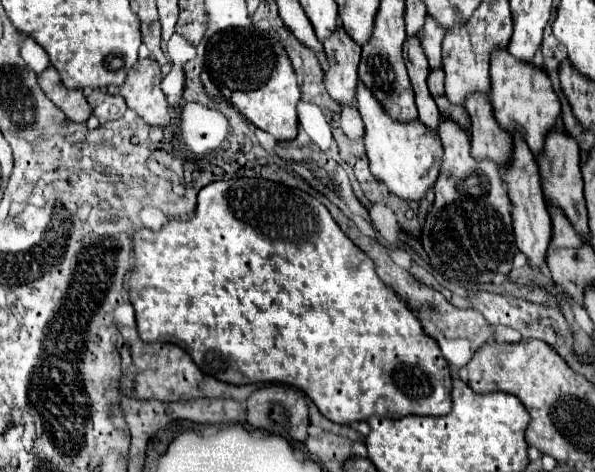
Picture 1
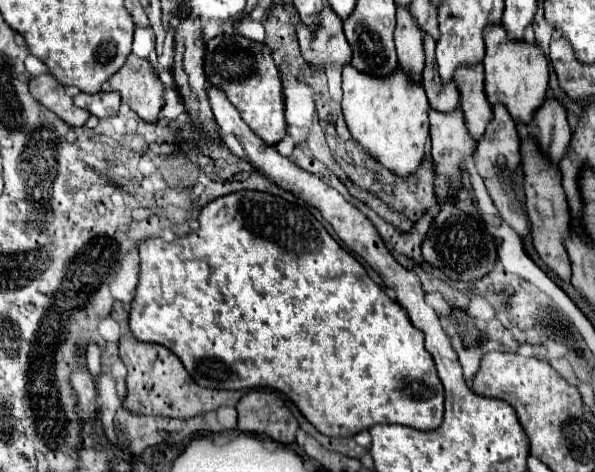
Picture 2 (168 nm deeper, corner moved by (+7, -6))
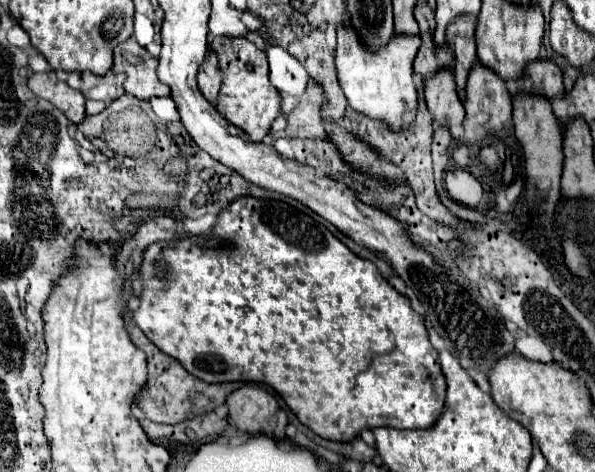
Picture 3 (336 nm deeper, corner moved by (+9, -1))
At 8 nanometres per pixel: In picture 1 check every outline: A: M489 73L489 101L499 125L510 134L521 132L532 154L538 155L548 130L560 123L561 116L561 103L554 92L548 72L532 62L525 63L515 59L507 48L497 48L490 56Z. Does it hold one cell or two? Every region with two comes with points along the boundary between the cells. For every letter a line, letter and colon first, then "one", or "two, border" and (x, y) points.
A: one

